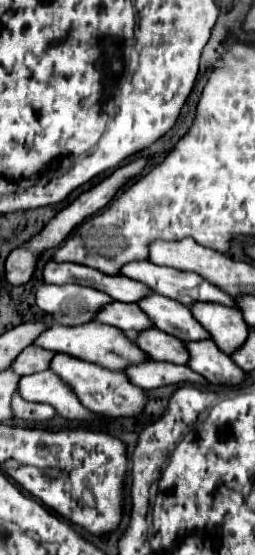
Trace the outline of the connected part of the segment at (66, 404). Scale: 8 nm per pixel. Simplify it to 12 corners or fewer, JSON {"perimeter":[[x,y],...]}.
{"perimeter":[[50,370],[22,376],[16,392],[68,420],[98,418]]}

